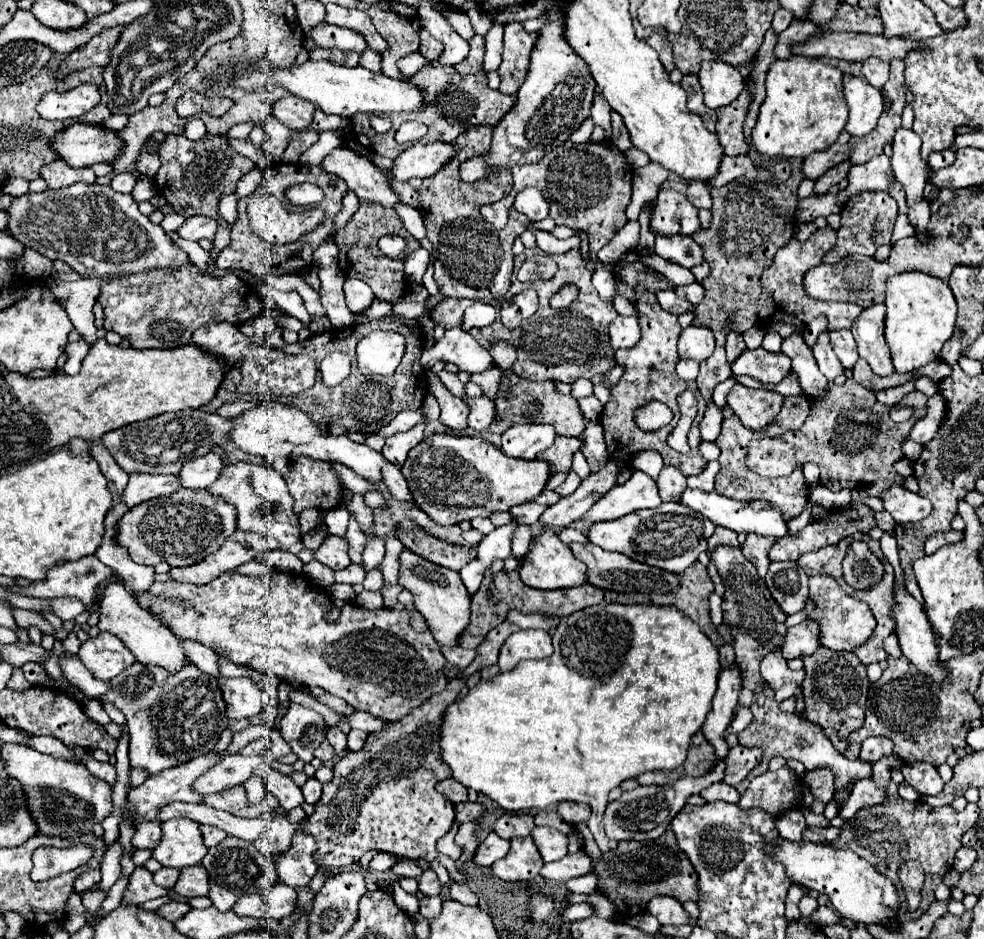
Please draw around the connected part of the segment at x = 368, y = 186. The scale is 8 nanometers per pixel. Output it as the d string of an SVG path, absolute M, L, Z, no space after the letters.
M335 148L323 160L323 168L325 172L341 176L349 190L353 190L361 200L375 202L385 208L395 208L401 204L383 170L365 156L355 154L351 148Z

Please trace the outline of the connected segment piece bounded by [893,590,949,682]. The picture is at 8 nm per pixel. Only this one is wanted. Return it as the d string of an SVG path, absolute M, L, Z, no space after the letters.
M905 590L895 592L895 600L897 600L897 604L893 608L893 618L897 622L895 632L899 636L899 646L903 650L903 656L907 660L911 660L911 664L915 664L917 670L923 672L925 676L929 676L931 680L937 680L937 682L947 680L949 672L947 672L945 664L939 660L939 636L935 636L935 628L931 628L931 622L927 620L923 606L913 596L909 596Z

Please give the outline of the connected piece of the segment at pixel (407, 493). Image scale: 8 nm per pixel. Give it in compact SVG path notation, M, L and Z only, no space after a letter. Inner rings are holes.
M387 464L383 468L383 482L385 482L389 494L395 500L407 502L407 504L415 504L415 500L411 496L411 490L409 490L409 486L407 486L407 482L405 482L405 478L403 478L403 474L401 474L401 470L397 466Z

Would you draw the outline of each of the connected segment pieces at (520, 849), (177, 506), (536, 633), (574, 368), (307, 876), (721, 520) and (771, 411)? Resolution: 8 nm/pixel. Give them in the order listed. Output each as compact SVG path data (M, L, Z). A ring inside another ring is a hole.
M531 836L511 840L511 850L505 858L493 864L493 874L501 880L531 880L539 874L543 858Z
M181 488L173 496L153 498L131 508L119 520L117 542L129 550L137 564L155 566L169 562L171 566L191 566L213 554L225 538L235 532L235 508L207 490Z
M519 630L511 634L499 654L499 668L501 672L509 672L517 666L521 660L529 658L547 658L551 656L551 634L545 630Z
M569 250L565 254L555 256L559 270L551 280L535 280L535 282L519 282L513 278L511 292L521 292L521 288L535 288L539 294L543 294L543 302L539 304L539 310L527 320L525 326L517 330L509 330L501 324L497 318L489 330L491 330L491 340L507 340L517 348L519 360L513 366L513 372L527 378L527 380L561 380L567 384L573 384L577 378L593 378L597 374L607 374L617 362L615 362L615 352L609 348L609 336L607 328L611 320L615 320L617 312L611 304L603 302L591 284L591 274L593 274L593 264L585 266L581 252L579 250ZM563 284L577 284L579 286L579 298L571 304L571 312L567 318L549 318L549 298L563 286Z
M297 828L291 848L287 852L283 852L283 856L273 858L279 880L291 888L305 886L319 870L315 866L313 854L315 854L313 836L303 832L303 828Z
M685 488L683 496L679 496L677 500L683 506L689 506L691 510L703 514L705 518L709 518L711 522L731 528L735 532L757 532L761 536L775 536L775 538L783 538L787 534L787 522L781 516L781 510L769 502L763 500L755 500L755 502L733 502L717 492L703 492L699 488Z
M735 384L727 396L727 404L733 408L745 428L763 430L779 414L783 396L773 390L753 390L743 384Z

